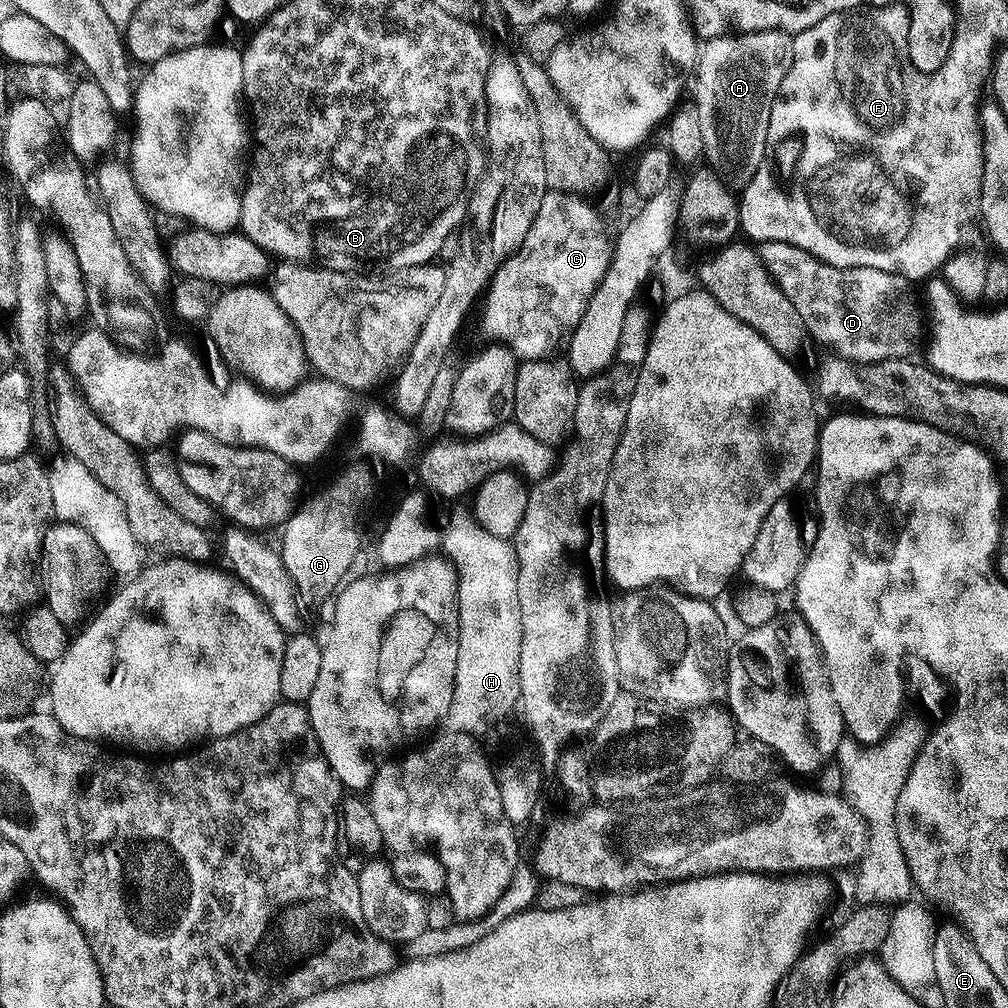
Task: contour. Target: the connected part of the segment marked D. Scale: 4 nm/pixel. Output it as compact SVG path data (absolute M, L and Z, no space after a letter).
M763 241L758 253L773 283L790 300L802 318L808 335L817 345L825 344L829 353L854 364L877 364L880 360L903 360L911 357L920 336L920 308L912 293L913 281L886 270L873 268L839 268L814 258L806 250L786 242Z

